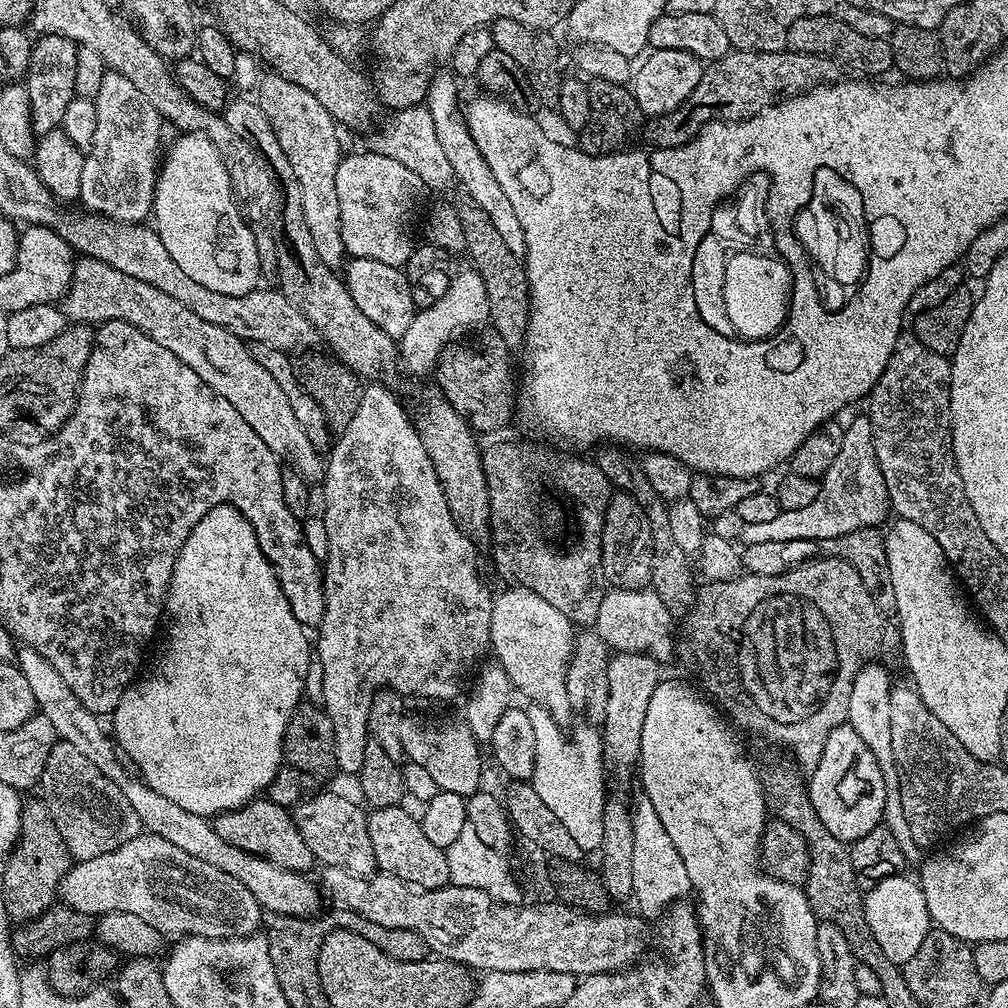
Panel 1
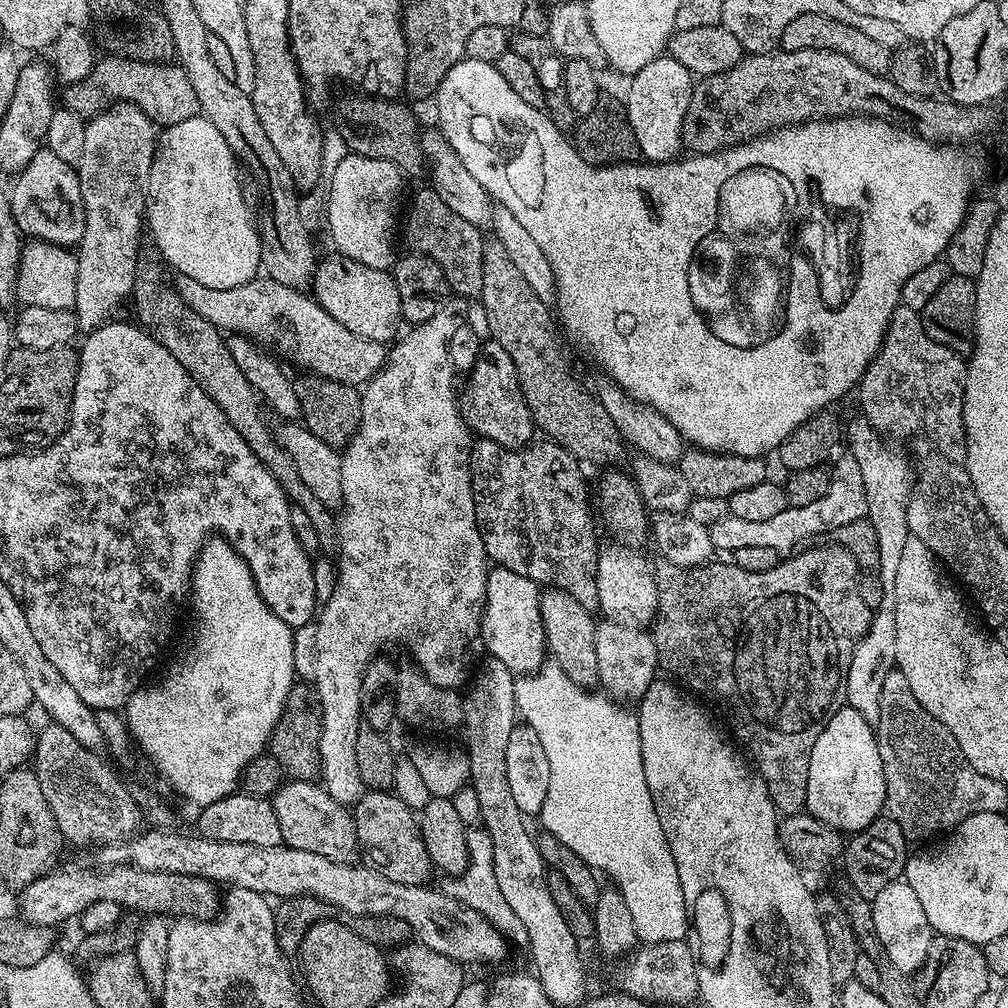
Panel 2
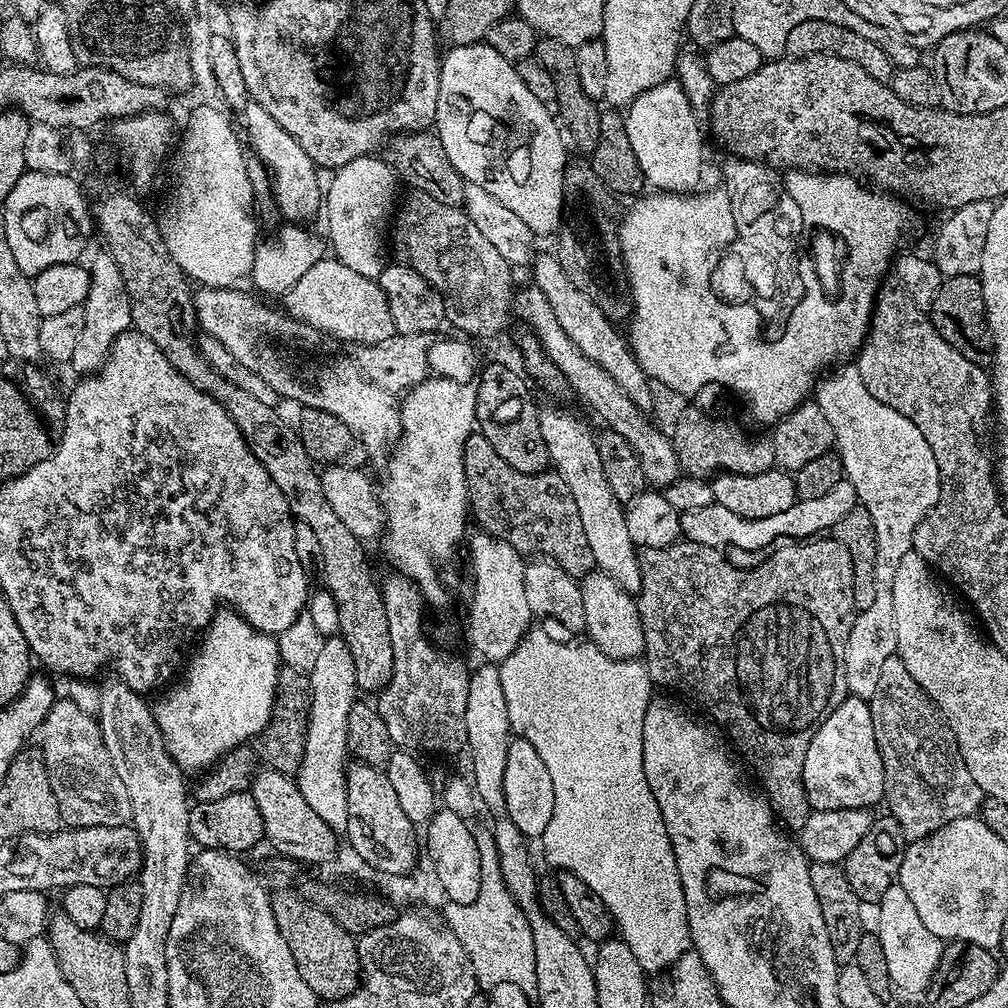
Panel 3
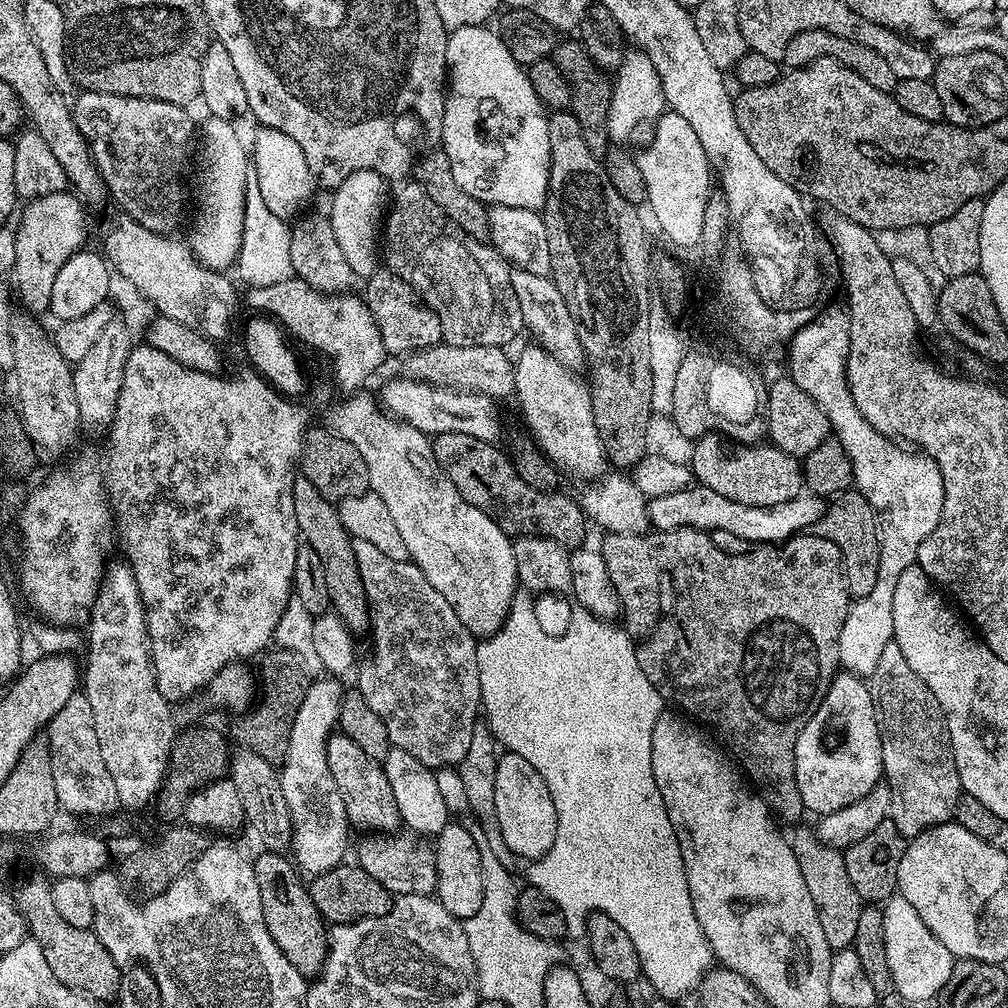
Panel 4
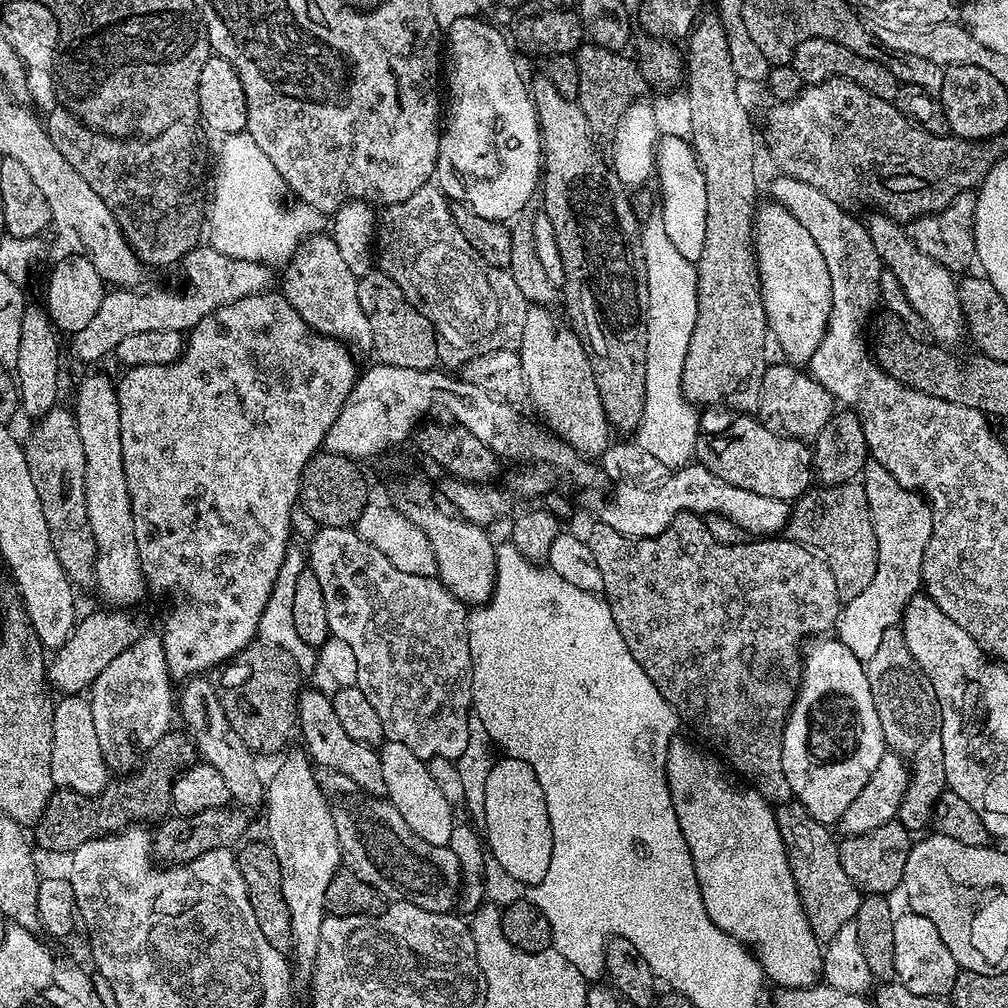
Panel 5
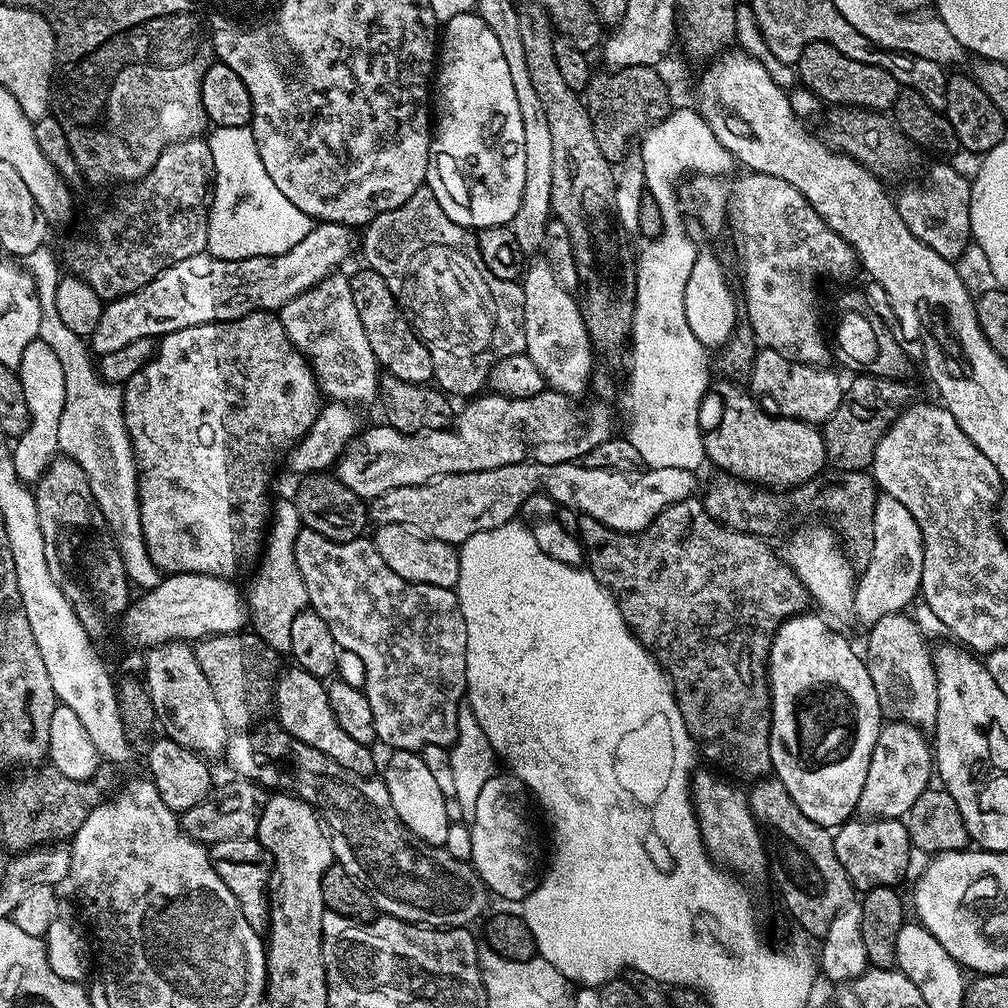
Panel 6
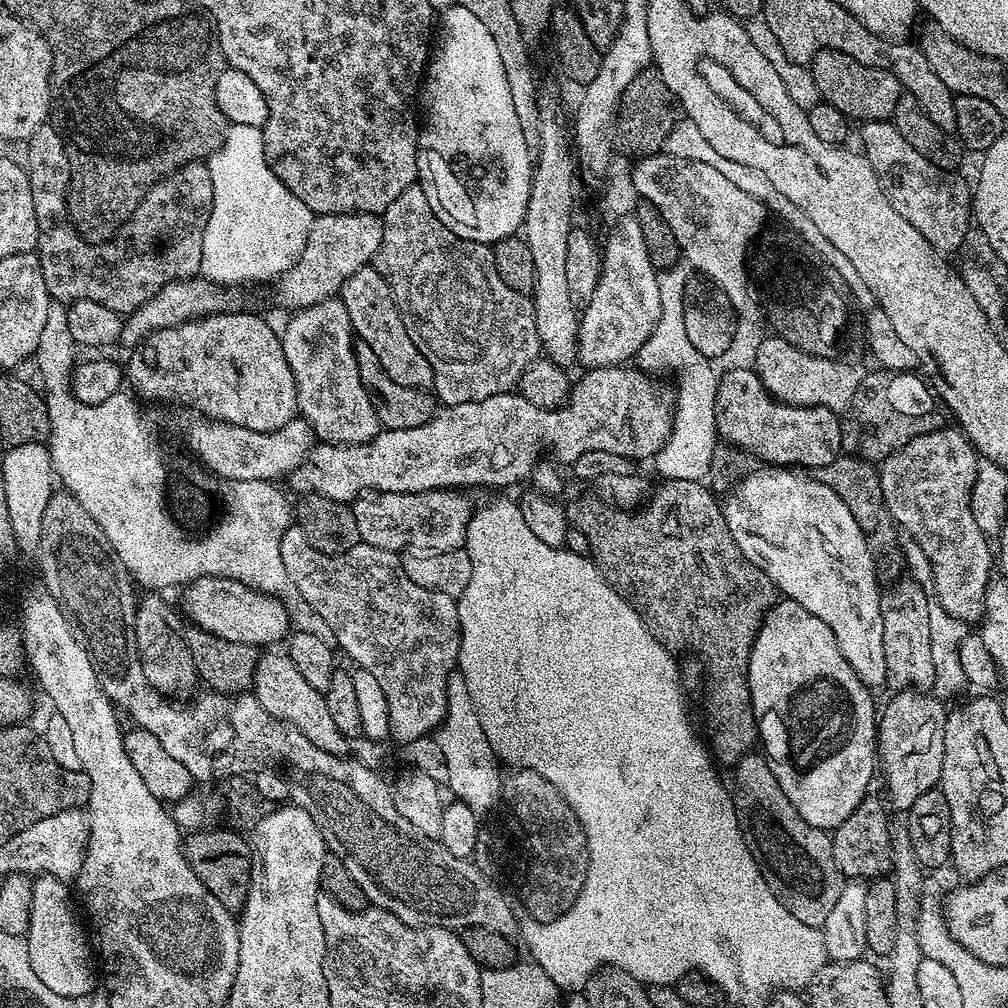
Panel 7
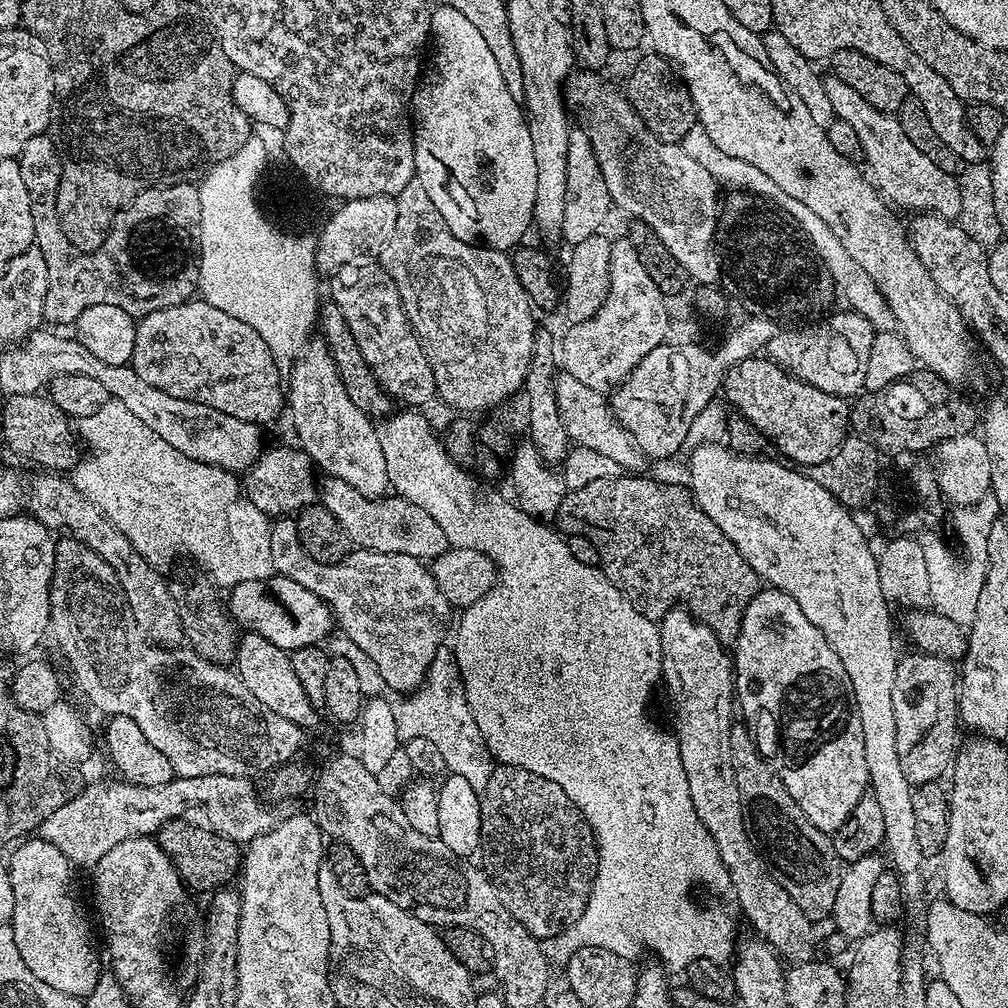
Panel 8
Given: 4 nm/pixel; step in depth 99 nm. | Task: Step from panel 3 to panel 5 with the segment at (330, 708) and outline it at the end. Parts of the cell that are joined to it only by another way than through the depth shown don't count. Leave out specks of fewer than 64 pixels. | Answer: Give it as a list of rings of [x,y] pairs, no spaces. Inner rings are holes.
[[[307,755],[288,756],[280,764],[280,769],[266,784],[266,809],[268,808],[268,836],[267,843],[271,844],[274,854],[278,858],[278,866],[282,870],[282,898],[290,910],[292,923],[292,944],[296,948],[294,968],[297,973],[311,973],[312,964],[318,954],[318,934],[322,934],[322,922],[326,915],[326,886],[330,886],[330,878],[341,867],[342,857],[338,846],[338,830],[334,826],[332,807],[328,805],[324,791],[320,789],[320,780],[315,776],[313,765]]]

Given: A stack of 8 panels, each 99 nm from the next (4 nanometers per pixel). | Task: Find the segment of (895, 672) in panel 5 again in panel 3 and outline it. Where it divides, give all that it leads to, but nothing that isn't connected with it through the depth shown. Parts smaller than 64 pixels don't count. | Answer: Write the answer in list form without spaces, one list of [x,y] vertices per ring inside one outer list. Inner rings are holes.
[[[899,656],[882,662],[868,709],[882,758],[887,811],[898,822],[905,841],[921,840],[946,826],[946,822],[954,822],[954,818],[975,816],[981,811],[984,791],[962,762],[962,750],[958,750],[950,726],[922,686],[910,678],[910,670]]]

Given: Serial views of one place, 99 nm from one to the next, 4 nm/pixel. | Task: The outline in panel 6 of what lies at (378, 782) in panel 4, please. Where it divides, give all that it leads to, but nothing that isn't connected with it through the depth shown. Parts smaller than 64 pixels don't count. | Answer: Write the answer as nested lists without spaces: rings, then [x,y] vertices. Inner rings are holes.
[[[289,666],[276,677],[274,689],[274,716],[277,716],[279,727],[288,735],[298,738],[311,748],[317,748],[326,754],[338,766],[350,770],[359,776],[371,777],[376,768],[376,760],[372,757],[373,749],[369,745],[350,738],[345,734],[342,726],[338,726],[338,718],[334,718],[334,710],[330,710],[330,698],[325,681],[319,676],[310,674],[306,670]]]

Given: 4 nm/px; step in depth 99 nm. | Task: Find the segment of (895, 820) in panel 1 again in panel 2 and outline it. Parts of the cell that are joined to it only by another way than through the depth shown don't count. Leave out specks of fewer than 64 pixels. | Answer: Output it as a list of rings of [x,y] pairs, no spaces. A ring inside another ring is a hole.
[[[857,418],[849,424],[847,421],[846,448],[848,444],[847,451],[862,470],[862,484],[866,486],[868,503],[866,519],[871,522],[878,534],[878,567],[880,567],[878,587],[883,593],[872,613],[872,625],[858,642],[854,650],[854,658],[850,658],[850,670],[846,674],[847,707],[858,710],[858,714],[862,714],[862,718],[870,722],[875,722],[880,716],[882,685],[886,682],[886,674],[890,674],[896,668],[898,630],[896,629],[894,577],[898,575],[898,562],[910,535],[906,510],[914,487],[913,461],[903,451],[900,453],[898,449],[884,443],[888,443],[885,437],[867,420]]]

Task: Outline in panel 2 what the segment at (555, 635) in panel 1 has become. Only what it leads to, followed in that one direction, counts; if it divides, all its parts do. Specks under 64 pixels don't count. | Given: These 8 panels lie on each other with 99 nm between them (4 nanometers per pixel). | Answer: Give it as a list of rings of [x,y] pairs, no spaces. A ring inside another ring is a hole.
[[[496,566],[489,571],[484,599],[484,616],[480,620],[480,634],[484,638],[487,655],[498,658],[498,662],[503,662],[514,674],[535,672],[546,660],[544,622],[540,613],[541,591],[541,585],[534,583],[530,578],[522,578],[522,574],[514,574],[514,570]]]

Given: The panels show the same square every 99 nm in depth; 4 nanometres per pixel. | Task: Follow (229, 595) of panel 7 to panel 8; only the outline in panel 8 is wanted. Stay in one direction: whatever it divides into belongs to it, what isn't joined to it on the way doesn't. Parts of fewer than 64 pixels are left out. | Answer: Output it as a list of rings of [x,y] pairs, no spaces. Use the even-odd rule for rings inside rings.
[[[273,574],[267,580],[236,584],[230,590],[230,596],[230,616],[237,629],[256,632],[266,638],[266,642],[274,642],[274,646],[289,654],[299,648],[310,648],[327,641],[334,628],[332,611],[322,602],[322,598],[279,574]]]

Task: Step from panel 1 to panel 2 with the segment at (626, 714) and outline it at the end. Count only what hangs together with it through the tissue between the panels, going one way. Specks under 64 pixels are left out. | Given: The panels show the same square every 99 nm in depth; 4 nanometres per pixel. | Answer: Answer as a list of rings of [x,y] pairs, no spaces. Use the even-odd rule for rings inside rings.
[[[604,618],[597,623],[594,646],[598,646],[599,683],[605,693],[620,702],[638,702],[658,676],[658,650],[652,641],[651,631],[635,623],[623,624],[620,618]]]

